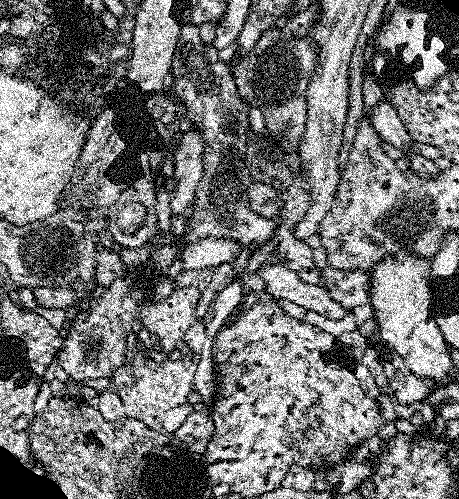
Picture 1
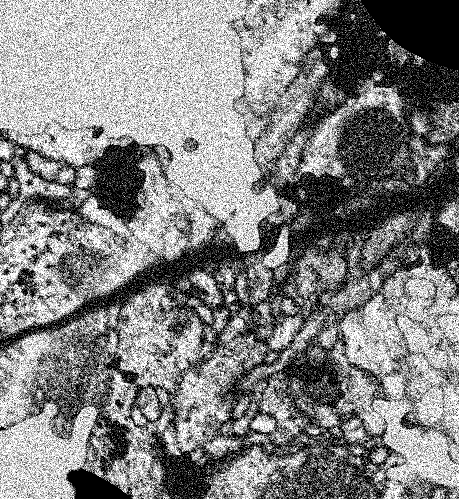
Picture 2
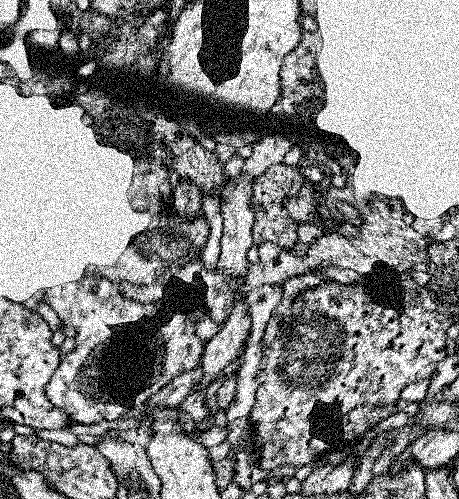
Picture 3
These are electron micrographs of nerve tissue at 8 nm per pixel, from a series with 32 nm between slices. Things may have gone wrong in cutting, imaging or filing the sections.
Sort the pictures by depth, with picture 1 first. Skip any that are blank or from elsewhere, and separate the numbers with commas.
1, 2, 3

